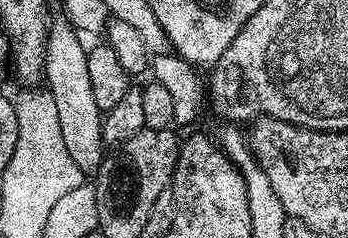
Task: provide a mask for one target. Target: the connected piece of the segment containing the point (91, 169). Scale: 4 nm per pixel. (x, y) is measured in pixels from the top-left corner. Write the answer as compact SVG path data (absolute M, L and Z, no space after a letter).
M66 22L52 23L47 34L47 50L45 52L45 77L46 91L51 93L53 102L57 106L57 122L61 122L61 138L65 138L65 150L69 150L69 158L77 162L77 170L83 172L84 177L91 178L98 173L99 167L105 159L105 145L102 138L101 113L97 101L93 98L93 86L89 82L89 62L87 61L88 49L83 48L80 33L76 32Z

